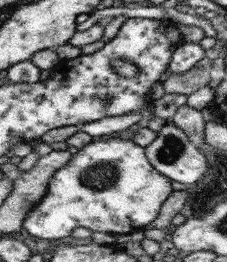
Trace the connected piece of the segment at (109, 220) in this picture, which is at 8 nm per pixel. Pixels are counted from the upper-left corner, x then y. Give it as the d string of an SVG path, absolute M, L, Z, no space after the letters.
M117 135L103 137L84 146L52 175L44 198L28 214L23 228L33 237L50 241L70 239L72 231L78 227L110 235L130 234L154 222L163 202L173 191L172 179L152 167L144 146L139 146L133 140L122 140Z

